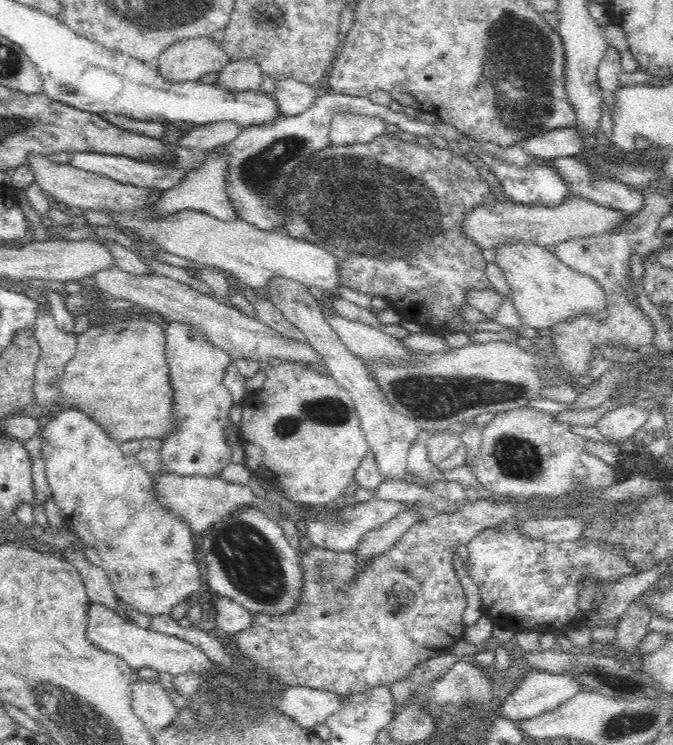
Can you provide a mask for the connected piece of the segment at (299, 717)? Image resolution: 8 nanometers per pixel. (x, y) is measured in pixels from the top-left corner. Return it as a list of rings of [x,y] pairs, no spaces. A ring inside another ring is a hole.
[[[286,686],[286,690],[274,698],[272,704],[277,712],[307,729],[323,724],[342,706],[340,695],[308,686]]]

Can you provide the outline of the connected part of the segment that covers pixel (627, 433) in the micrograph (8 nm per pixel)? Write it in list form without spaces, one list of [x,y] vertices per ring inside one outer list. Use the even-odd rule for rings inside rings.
[[[627,401],[596,420],[595,427],[613,442],[620,442],[635,438],[637,430],[647,422],[651,413],[647,404]]]

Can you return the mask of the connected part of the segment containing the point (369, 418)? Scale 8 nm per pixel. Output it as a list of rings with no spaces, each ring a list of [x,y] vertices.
[[[288,278],[273,279],[267,286],[270,302],[280,311],[286,320],[290,321],[306,337],[308,345],[322,357],[325,362],[323,371],[332,375],[333,379],[343,386],[352,397],[358,419],[360,419],[361,431],[371,452],[375,454],[375,461],[379,473],[385,478],[400,479],[408,474],[407,456],[411,444],[418,439],[422,432],[410,418],[397,412],[382,393],[376,377],[372,377],[368,365],[350,353],[350,350],[340,341],[340,337],[334,333],[333,328],[326,322],[321,311],[320,302],[310,294],[309,288],[300,282]]]

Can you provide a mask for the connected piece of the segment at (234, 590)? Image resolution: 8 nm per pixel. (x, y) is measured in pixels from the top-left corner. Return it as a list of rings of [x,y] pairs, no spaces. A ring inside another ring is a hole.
[[[244,505],[202,533],[202,552],[205,556],[208,589],[220,597],[238,602],[253,613],[283,615],[299,605],[303,581],[299,551],[285,537],[284,529],[258,505]]]

